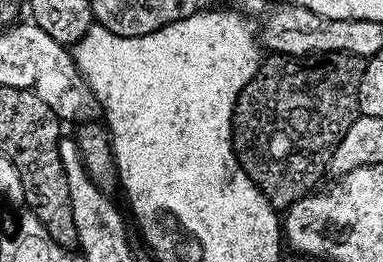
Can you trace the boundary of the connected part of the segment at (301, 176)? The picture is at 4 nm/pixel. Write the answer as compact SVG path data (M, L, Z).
M324 54L318 60L300 60L295 56L271 56L268 62L266 59L262 63L259 71L253 76L253 80L249 80L249 84L235 101L235 115L231 121L231 142L235 146L235 158L239 161L242 170L255 181L257 188L276 211L286 211L287 207L297 200L301 200L306 194L312 193L320 185L318 182L322 180L323 173L325 175L328 173L328 163L330 163L332 152L337 148L337 144L341 144L345 132L349 132L349 128L355 123L355 119L360 117L357 92L361 84L364 65L364 59L359 58L356 54Z

